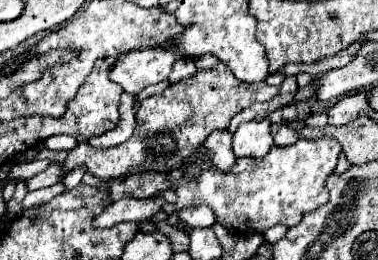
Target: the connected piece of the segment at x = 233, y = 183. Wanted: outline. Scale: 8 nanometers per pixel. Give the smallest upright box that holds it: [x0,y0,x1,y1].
[169,137,341,233]

